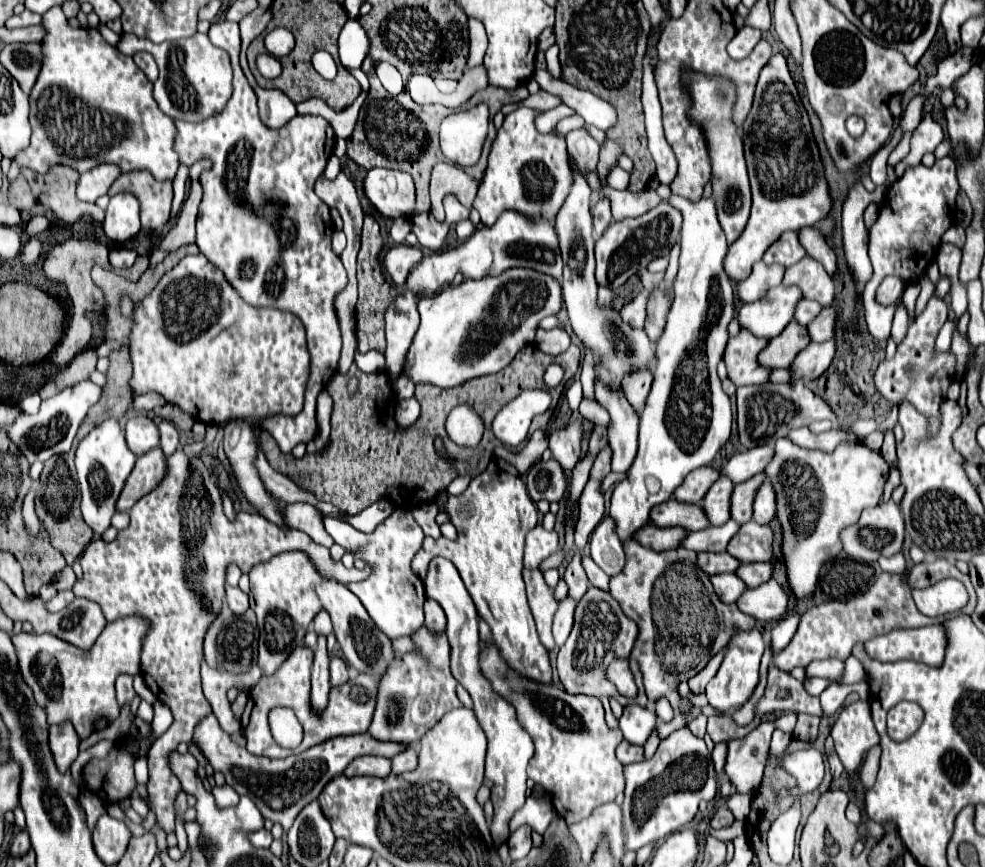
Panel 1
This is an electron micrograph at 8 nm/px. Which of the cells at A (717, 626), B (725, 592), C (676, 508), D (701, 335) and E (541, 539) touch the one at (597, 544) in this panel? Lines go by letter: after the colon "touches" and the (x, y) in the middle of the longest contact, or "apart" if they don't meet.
A: touches (624, 560)
B: apart
C: apart
D: touches (615, 526)
E: apart

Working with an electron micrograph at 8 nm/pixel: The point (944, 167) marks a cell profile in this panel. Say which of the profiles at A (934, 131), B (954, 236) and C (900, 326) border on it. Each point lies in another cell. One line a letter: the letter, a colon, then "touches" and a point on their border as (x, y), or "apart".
A: touches (907, 168)
B: touches (946, 231)
C: touches (892, 321)

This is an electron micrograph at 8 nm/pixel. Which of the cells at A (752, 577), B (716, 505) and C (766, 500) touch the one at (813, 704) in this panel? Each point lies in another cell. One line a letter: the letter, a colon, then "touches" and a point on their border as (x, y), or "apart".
A: apart
B: apart
C: apart

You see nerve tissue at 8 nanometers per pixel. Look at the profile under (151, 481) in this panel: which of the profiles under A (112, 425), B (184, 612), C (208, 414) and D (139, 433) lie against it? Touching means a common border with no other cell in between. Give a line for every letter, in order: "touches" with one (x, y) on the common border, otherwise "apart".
A: touches (123, 485)
B: touches (152, 488)
C: apart
D: touches (147, 451)

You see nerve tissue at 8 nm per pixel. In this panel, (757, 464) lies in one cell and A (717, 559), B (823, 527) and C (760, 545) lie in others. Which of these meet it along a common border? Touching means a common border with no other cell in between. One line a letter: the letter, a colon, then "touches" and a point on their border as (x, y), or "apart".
A: apart
B: touches (770, 460)
C: apart

